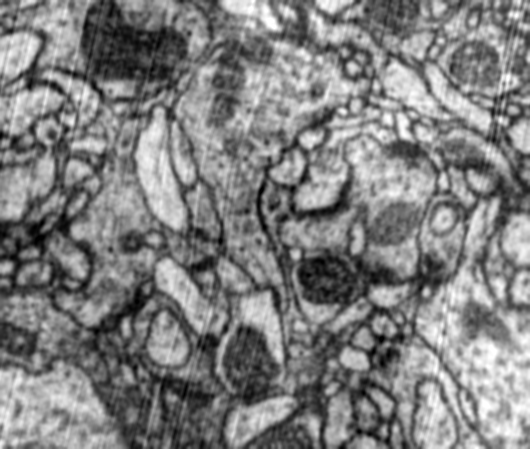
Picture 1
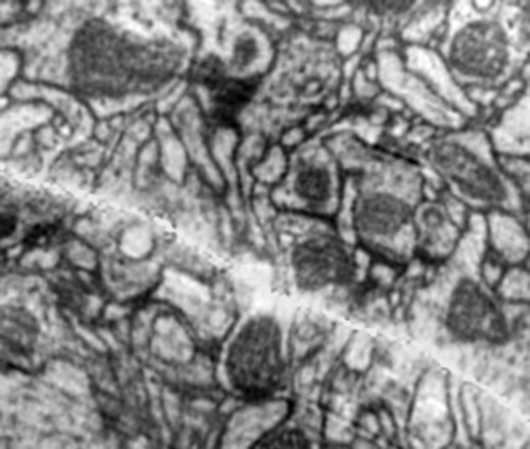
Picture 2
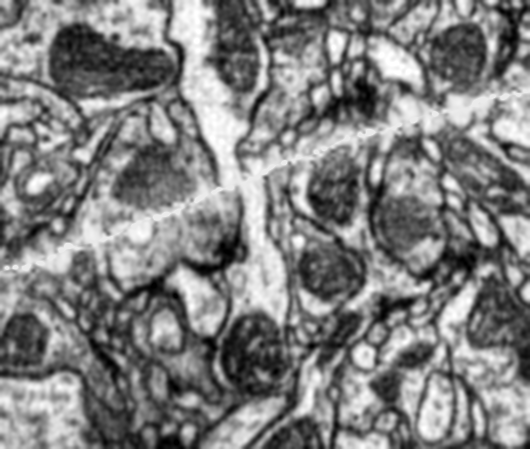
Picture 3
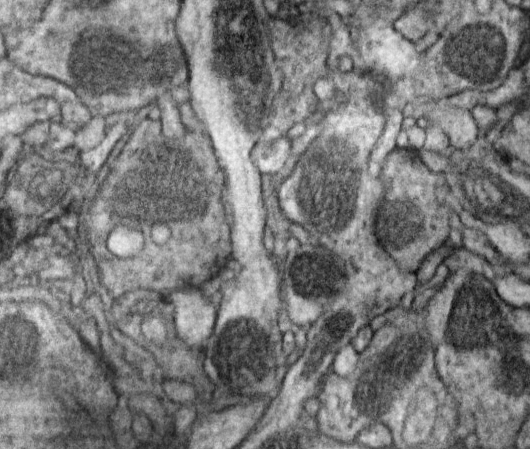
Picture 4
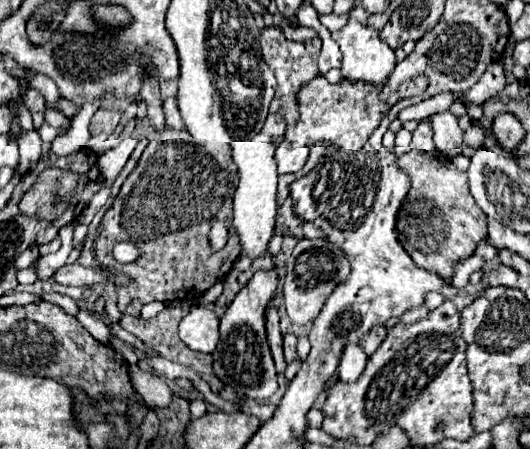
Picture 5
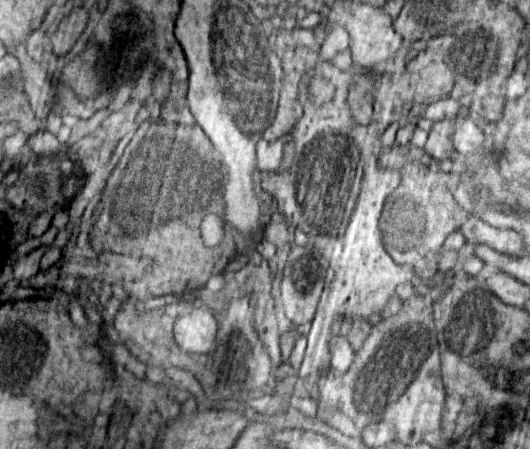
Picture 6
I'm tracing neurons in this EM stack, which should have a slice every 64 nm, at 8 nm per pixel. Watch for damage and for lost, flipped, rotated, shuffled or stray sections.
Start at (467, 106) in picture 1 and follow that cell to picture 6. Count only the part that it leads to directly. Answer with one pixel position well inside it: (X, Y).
(373, 41)

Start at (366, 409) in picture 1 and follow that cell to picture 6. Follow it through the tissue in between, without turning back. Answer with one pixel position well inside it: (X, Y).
(379, 433)

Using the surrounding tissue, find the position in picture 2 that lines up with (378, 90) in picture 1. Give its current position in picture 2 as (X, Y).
(375, 83)

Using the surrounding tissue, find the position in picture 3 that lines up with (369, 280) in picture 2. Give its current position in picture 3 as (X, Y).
(386, 297)

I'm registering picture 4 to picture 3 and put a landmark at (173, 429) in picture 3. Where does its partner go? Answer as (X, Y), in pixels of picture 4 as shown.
(168, 423)

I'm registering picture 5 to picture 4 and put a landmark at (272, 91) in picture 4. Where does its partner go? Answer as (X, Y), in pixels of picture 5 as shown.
(264, 98)

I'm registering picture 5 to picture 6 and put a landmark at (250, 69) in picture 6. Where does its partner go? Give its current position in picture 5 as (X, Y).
(243, 74)

